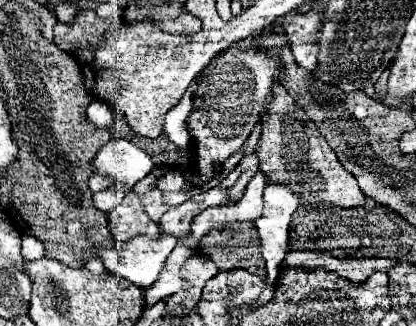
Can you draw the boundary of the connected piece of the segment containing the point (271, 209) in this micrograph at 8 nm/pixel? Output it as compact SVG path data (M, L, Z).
M268 184L264 188L264 210L262 210L262 216L256 220L256 226L258 226L258 232L260 232L262 254L264 254L266 270L268 270L268 288L260 296L260 300L256 300L256 308L270 300L272 284L276 282L276 278L280 274L280 266L282 266L282 260L284 260L286 250L288 250L288 224L290 224L290 216L298 210L298 206L300 206L300 198L288 186L284 186L284 184Z

